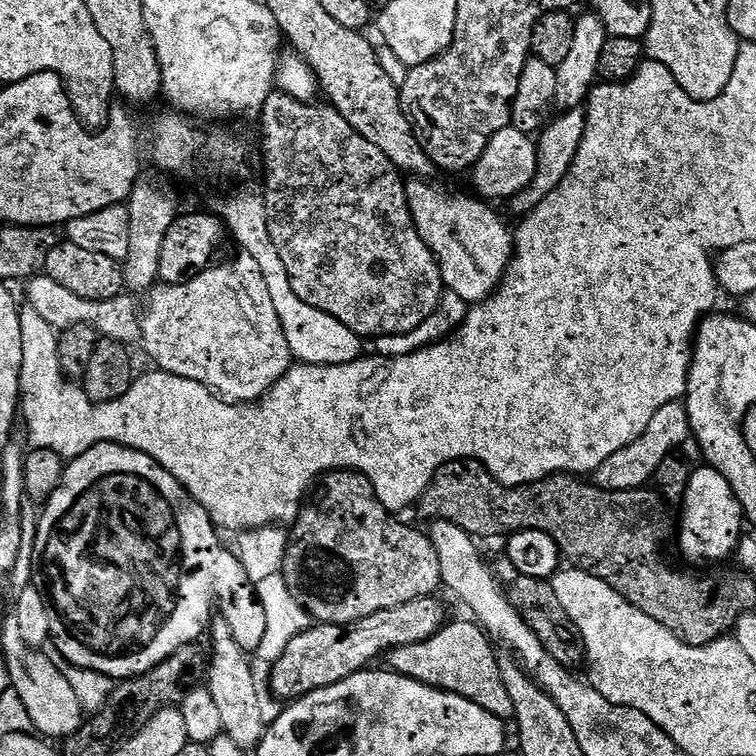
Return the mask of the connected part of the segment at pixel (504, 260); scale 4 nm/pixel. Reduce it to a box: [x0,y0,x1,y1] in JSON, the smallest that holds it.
[407,179,514,306]

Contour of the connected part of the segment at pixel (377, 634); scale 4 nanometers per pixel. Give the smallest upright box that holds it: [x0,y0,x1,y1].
[270,595,446,702]

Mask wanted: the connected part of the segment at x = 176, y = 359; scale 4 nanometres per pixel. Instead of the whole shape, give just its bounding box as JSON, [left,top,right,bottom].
[26,254,293,404]

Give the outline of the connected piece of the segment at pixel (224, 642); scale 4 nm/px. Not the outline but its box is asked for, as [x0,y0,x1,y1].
[206,618,266,750]

